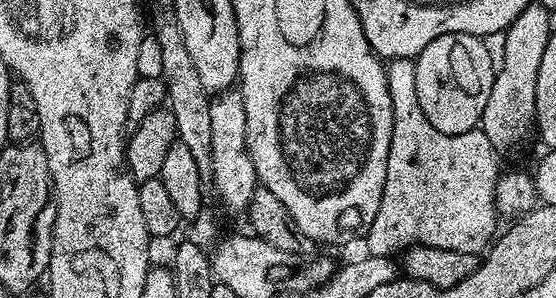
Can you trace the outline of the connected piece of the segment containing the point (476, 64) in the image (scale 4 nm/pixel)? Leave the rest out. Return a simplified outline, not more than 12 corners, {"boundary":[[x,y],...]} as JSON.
{"boundary":[[475,34],[414,61],[414,100],[438,132],[477,129],[497,71]]}

